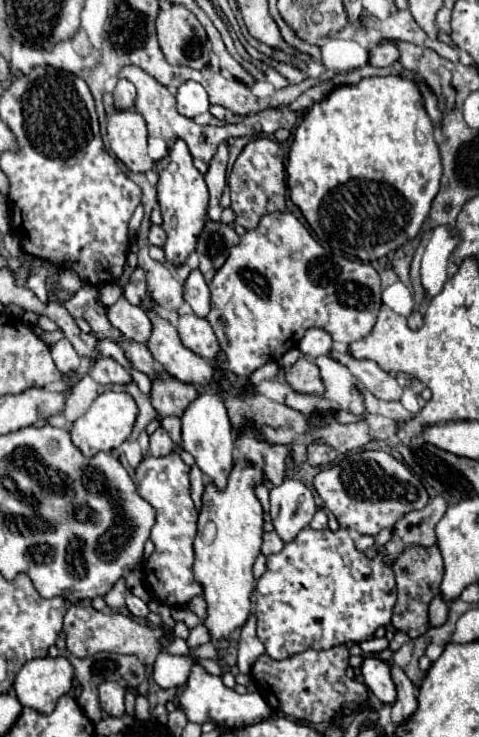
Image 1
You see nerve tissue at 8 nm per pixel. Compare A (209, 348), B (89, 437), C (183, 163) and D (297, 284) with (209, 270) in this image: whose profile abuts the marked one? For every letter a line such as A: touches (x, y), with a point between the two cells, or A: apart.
A: apart
B: apart
C: touches (199, 235)
D: touches (225, 259)

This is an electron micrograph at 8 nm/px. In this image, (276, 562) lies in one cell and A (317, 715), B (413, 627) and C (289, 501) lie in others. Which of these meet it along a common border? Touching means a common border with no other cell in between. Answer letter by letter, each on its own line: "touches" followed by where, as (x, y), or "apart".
A: touches (301, 652)
B: touches (396, 595)
C: touches (297, 535)

